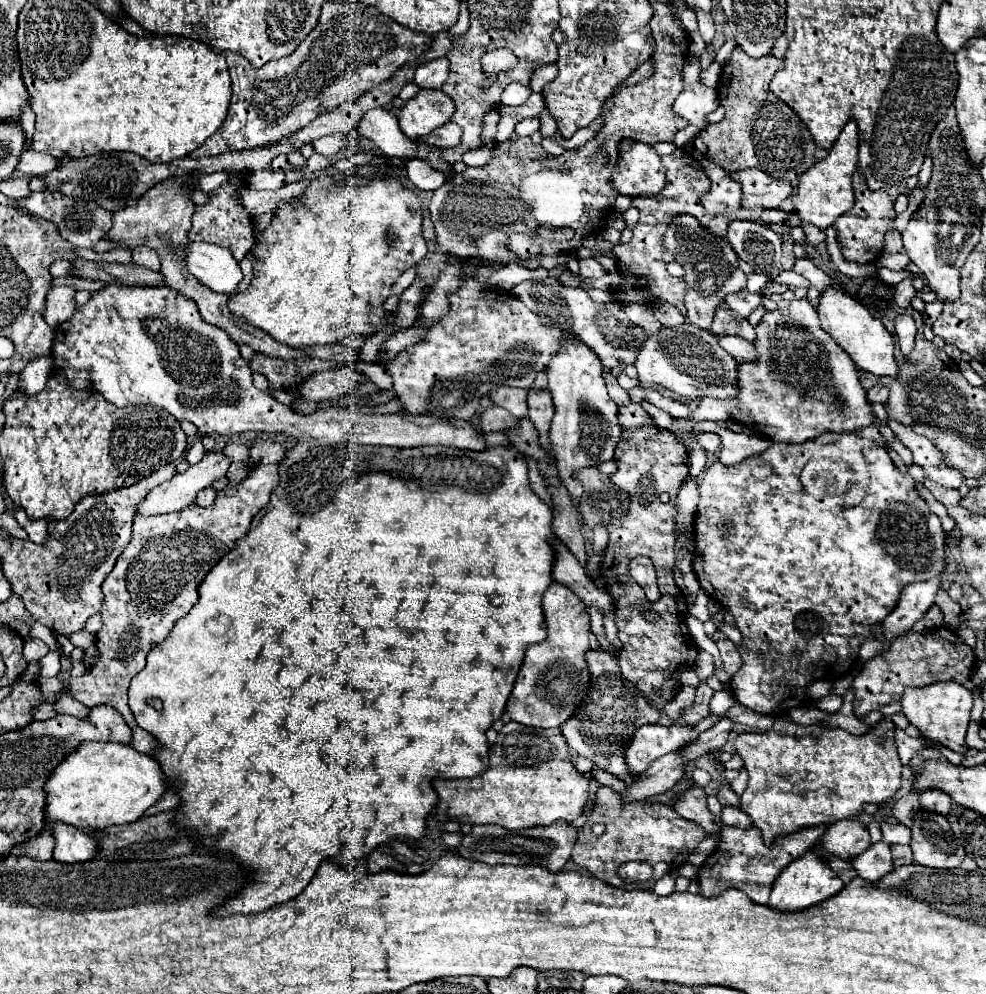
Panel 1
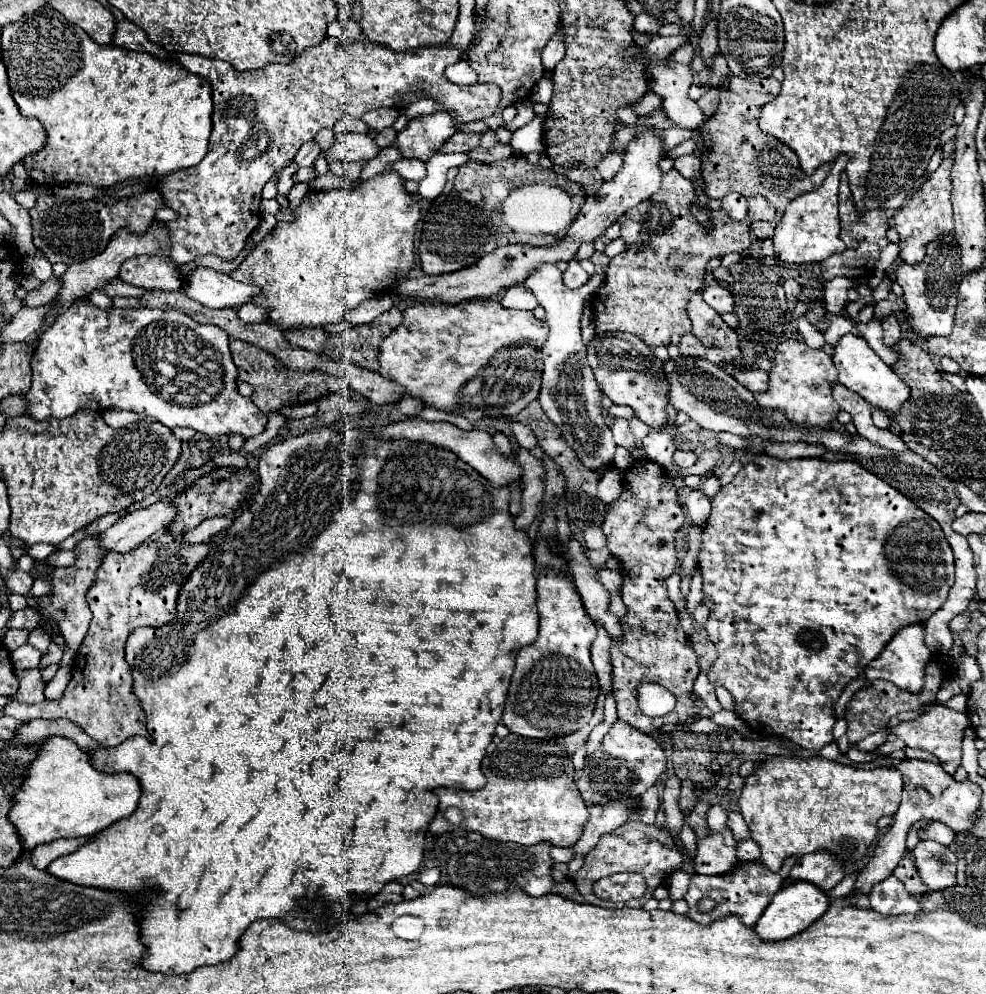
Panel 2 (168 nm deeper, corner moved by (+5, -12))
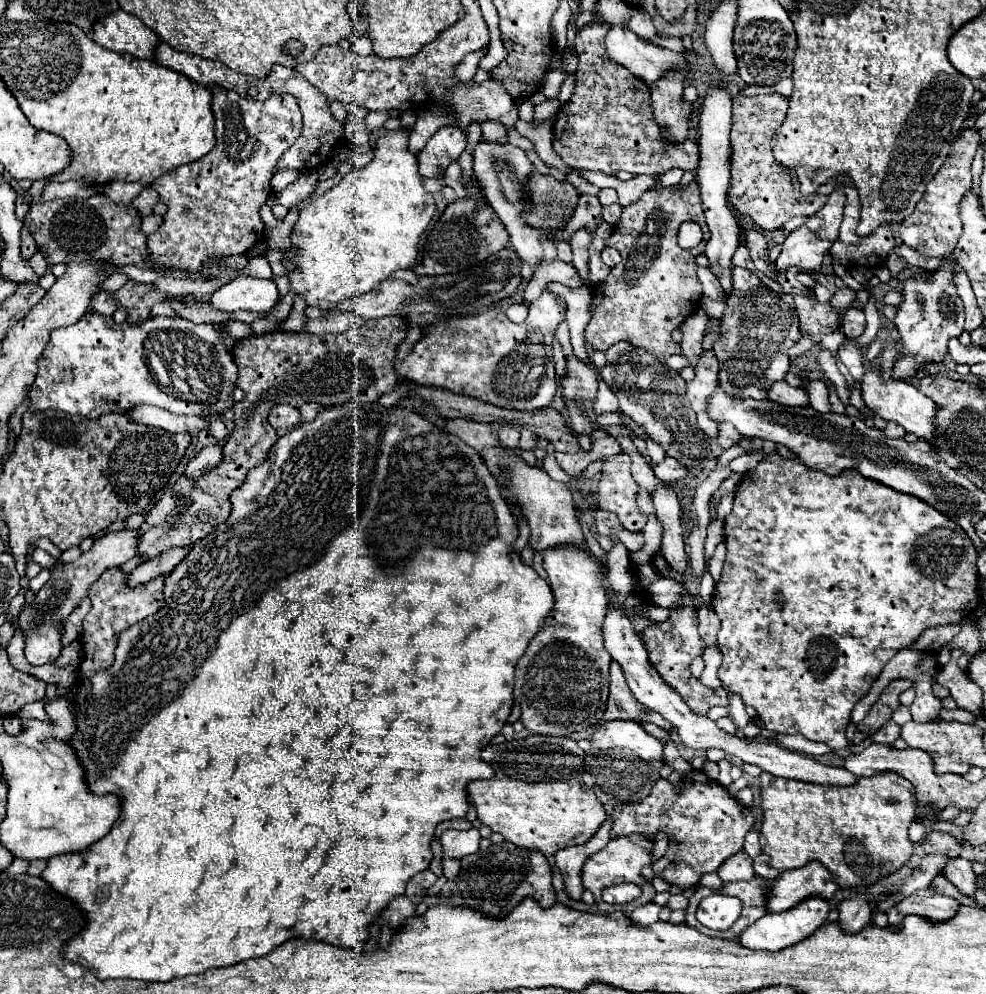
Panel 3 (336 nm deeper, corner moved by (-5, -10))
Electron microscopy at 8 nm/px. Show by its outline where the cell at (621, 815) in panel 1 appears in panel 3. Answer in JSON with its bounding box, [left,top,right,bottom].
[583,835,655,913]

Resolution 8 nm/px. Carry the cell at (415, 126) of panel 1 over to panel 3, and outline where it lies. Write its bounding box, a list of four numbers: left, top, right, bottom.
[417,125,467,177]

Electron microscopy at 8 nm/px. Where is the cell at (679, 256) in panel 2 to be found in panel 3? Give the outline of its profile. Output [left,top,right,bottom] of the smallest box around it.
[585,181,705,361]

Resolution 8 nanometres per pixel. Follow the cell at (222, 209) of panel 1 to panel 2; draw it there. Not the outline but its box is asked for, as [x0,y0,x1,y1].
[155,37,501,265]

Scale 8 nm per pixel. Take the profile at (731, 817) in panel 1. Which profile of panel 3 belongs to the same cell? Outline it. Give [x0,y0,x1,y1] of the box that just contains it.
[753,853,781,879]

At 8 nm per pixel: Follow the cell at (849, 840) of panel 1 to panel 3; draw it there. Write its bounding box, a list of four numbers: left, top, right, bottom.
[767,863,839,913]

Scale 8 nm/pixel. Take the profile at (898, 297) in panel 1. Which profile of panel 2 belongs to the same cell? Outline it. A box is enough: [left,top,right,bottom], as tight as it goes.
[883,317,901,347]

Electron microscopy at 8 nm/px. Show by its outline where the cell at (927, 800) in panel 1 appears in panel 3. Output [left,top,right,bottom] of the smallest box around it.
[923,831,963,857]

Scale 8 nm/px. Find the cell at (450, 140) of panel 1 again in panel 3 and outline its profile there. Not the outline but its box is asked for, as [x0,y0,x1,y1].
[481,121,507,143]

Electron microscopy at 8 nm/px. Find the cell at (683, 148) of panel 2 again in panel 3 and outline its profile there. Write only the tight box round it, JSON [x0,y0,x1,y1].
[553,19,699,175]

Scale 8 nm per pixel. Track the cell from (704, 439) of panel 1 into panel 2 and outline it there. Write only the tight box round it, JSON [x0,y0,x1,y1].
[673,451,697,467]

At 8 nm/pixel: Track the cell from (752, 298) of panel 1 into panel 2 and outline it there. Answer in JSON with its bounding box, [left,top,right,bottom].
[701,283,733,315]

